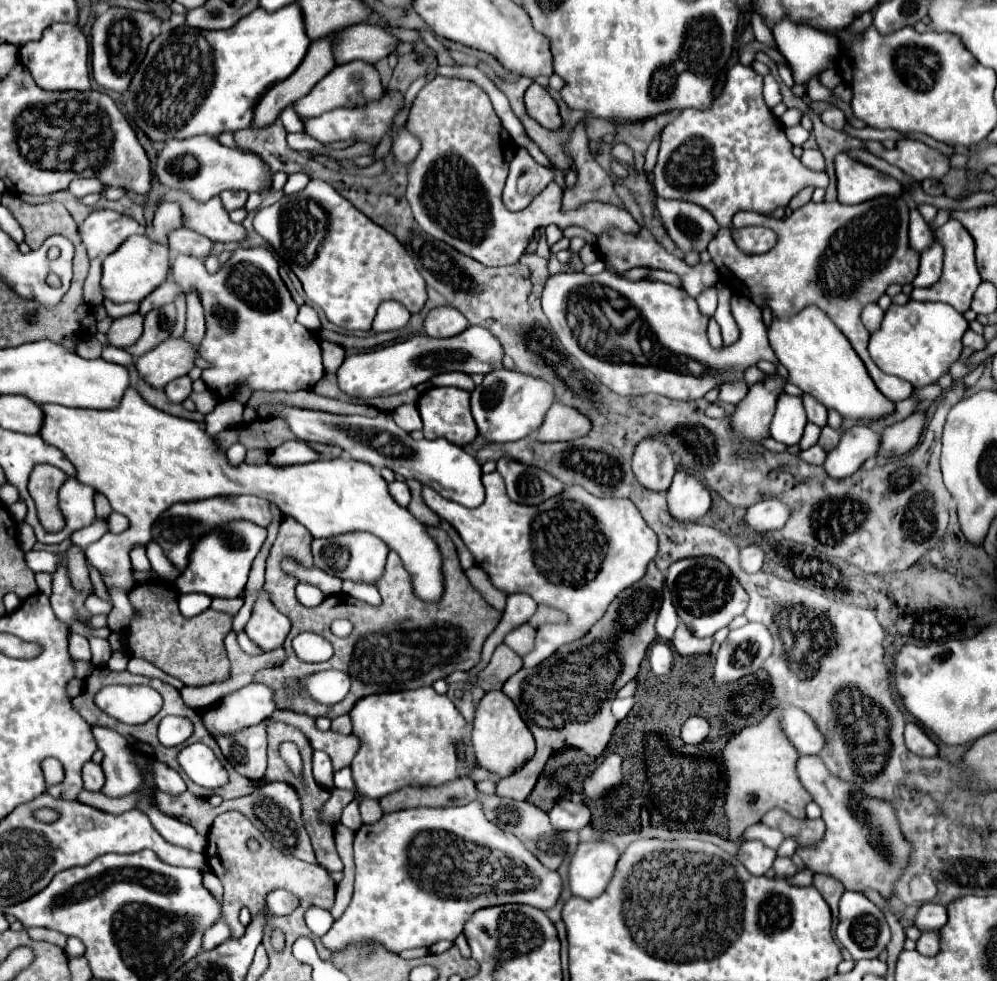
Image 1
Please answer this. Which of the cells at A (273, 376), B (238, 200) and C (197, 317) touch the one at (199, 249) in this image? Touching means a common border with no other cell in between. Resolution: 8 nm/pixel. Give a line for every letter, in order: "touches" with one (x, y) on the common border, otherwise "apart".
A: touches (188, 255)
B: apart
C: apart

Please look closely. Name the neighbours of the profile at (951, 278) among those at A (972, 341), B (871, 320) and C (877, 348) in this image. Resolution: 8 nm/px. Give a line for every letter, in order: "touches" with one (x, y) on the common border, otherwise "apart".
A: apart
B: apart
C: touches (938, 301)

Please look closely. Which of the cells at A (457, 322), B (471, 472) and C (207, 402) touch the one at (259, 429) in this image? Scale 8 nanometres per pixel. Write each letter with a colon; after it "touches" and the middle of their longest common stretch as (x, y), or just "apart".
A: apart
B: touches (283, 422)
C: apart

